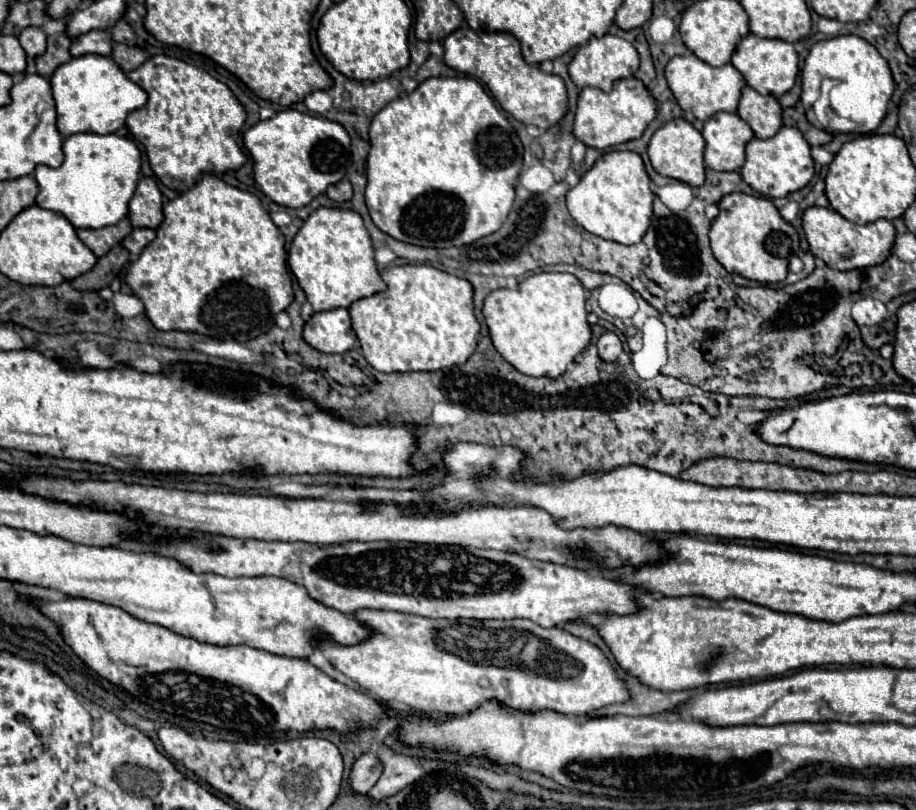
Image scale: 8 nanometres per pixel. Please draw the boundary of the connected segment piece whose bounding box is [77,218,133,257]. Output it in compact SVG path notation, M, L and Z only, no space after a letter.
M124 218L117 225L109 225L109 227L101 227L101 229L79 229L77 235L97 257L103 257L111 247L119 245L131 231L133 231L133 227L131 227L129 219Z

